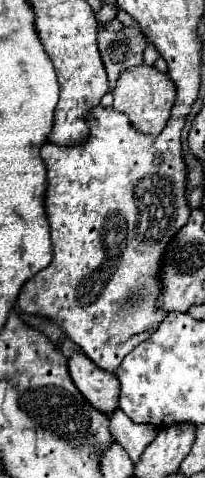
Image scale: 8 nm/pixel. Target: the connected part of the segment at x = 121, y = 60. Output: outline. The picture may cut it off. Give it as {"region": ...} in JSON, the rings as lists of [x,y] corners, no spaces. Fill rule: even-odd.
{"region":[[[134,26],[122,28],[120,32],[100,30],[98,48],[100,48],[100,56],[106,66],[110,88],[112,88],[114,82],[118,80],[118,74],[124,68],[142,64],[142,52],[146,48],[146,38]]]}

